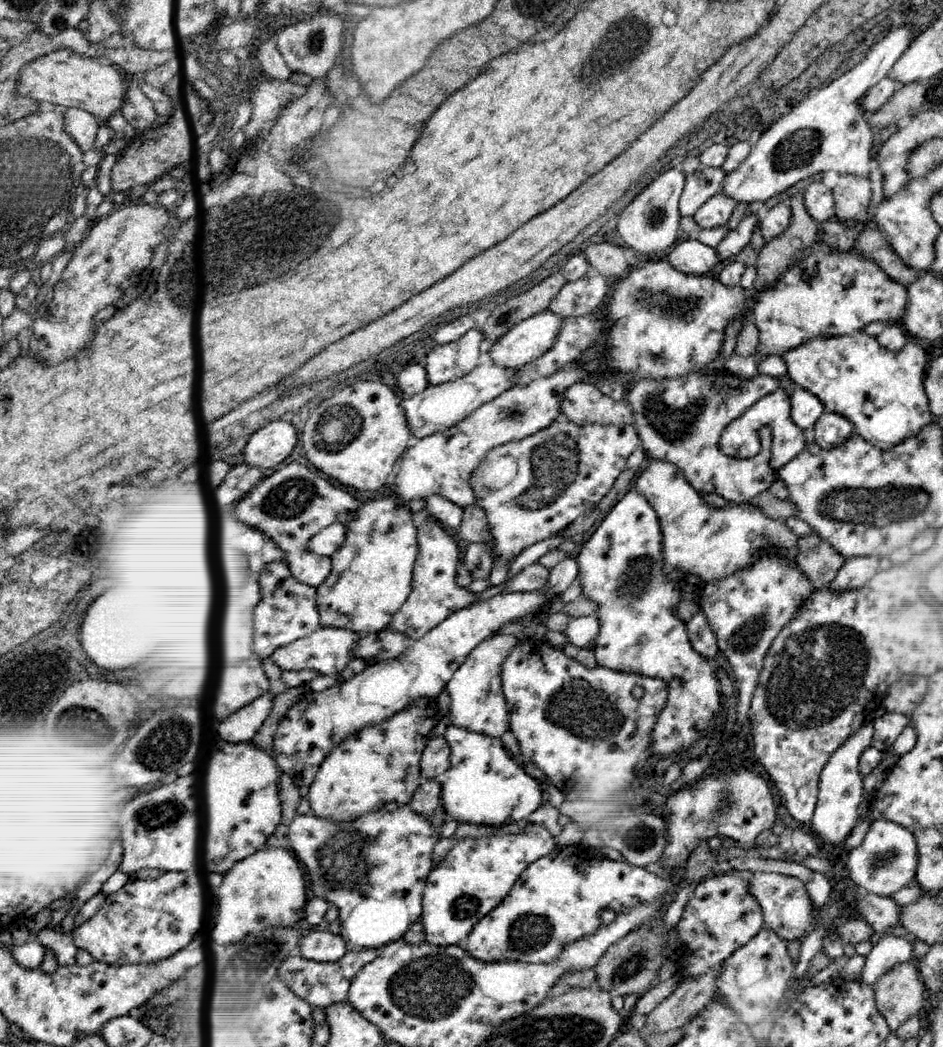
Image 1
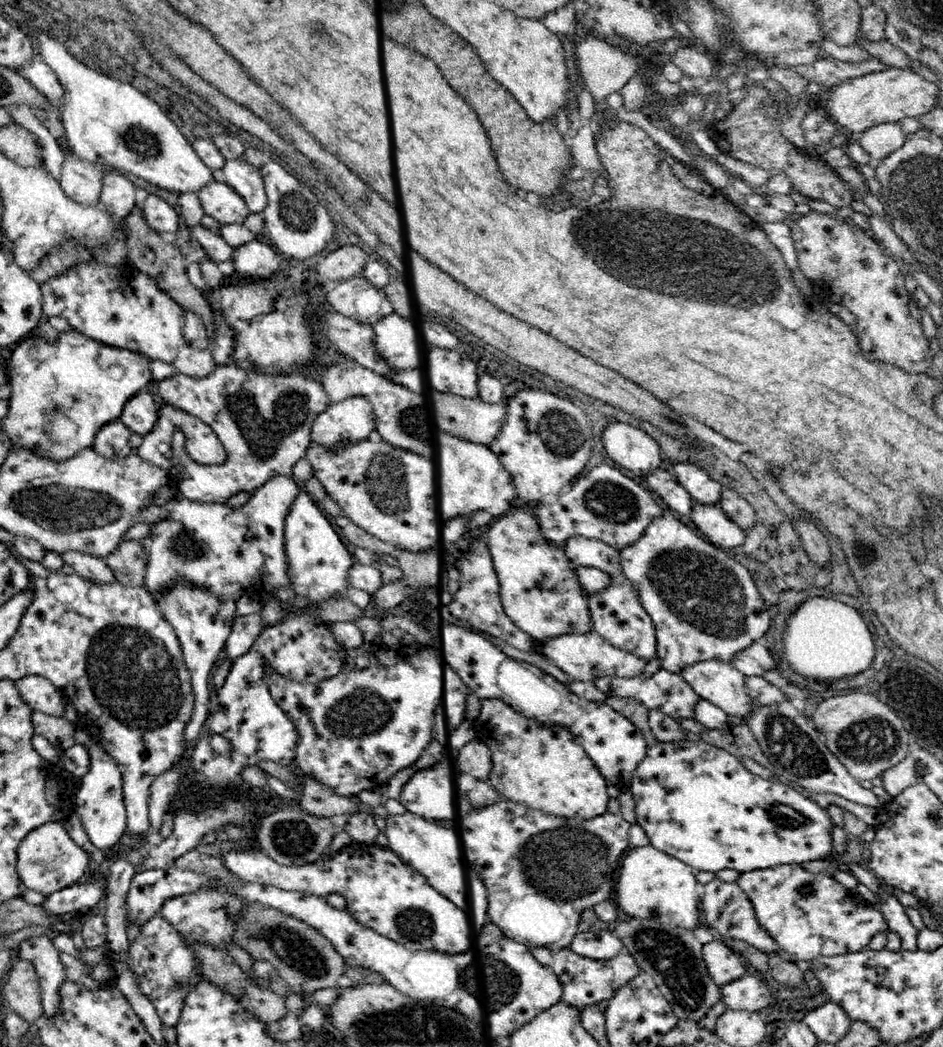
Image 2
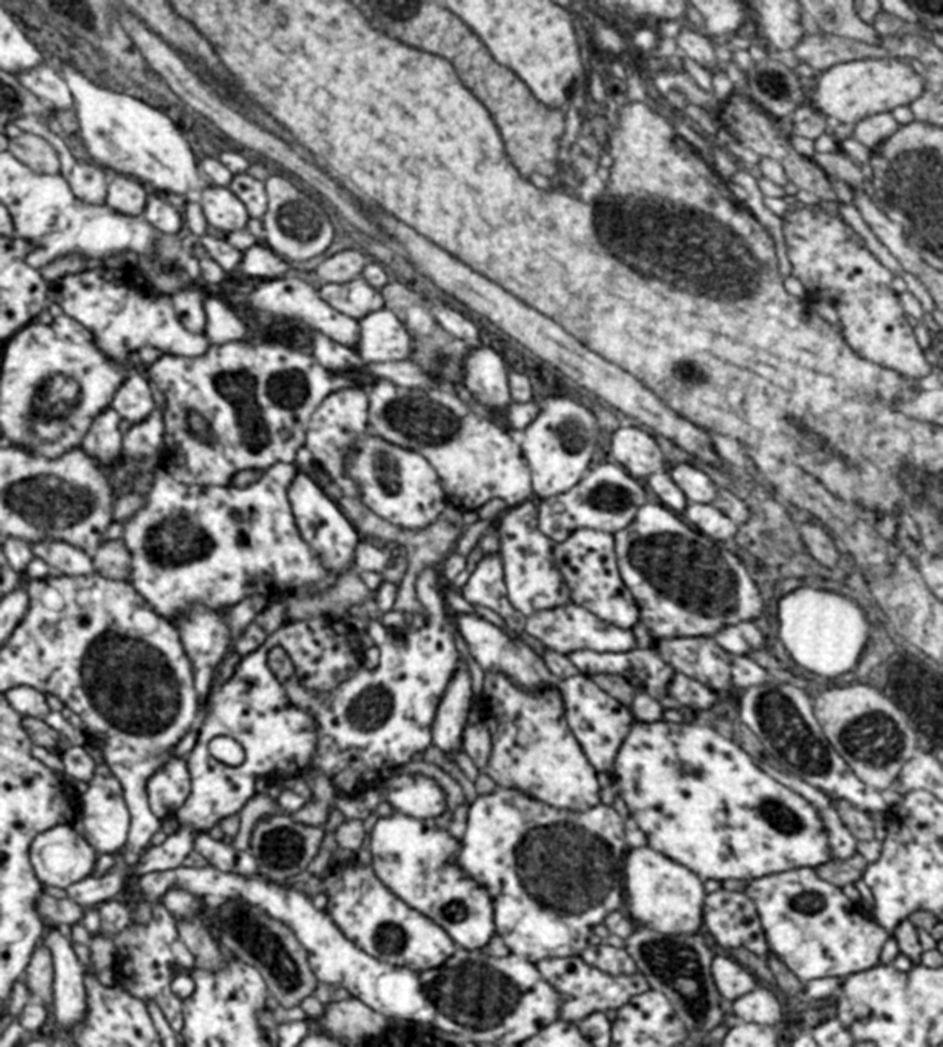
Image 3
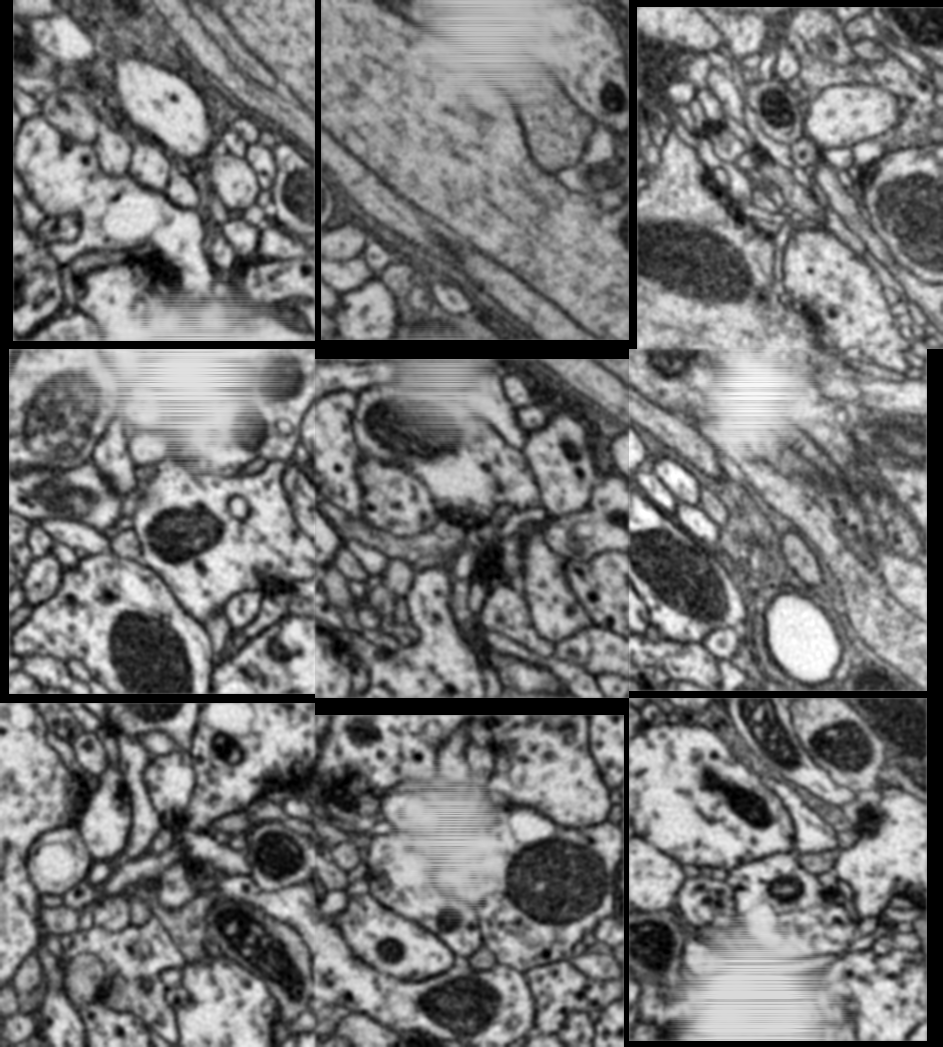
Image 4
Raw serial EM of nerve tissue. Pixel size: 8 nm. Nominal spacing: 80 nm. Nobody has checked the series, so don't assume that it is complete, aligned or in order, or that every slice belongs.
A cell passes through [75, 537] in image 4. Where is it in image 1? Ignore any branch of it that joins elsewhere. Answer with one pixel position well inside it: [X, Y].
[855, 572]

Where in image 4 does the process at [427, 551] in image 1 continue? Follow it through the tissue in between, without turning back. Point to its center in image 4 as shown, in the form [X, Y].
[507, 611]

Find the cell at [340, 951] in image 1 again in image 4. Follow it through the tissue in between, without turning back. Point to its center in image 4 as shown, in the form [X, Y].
[599, 967]

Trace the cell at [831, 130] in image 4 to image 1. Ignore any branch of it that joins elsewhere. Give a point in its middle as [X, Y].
[61, 78]

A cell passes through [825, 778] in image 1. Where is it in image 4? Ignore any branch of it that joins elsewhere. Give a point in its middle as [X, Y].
[107, 819]

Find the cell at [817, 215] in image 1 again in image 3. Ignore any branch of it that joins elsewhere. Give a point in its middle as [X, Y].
[126, 196]

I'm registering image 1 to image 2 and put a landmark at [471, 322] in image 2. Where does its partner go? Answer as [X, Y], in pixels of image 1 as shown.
[431, 314]

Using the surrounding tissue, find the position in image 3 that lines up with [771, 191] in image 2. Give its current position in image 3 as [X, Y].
[770, 179]

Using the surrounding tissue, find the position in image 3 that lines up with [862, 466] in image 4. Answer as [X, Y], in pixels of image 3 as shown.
[888, 470]

